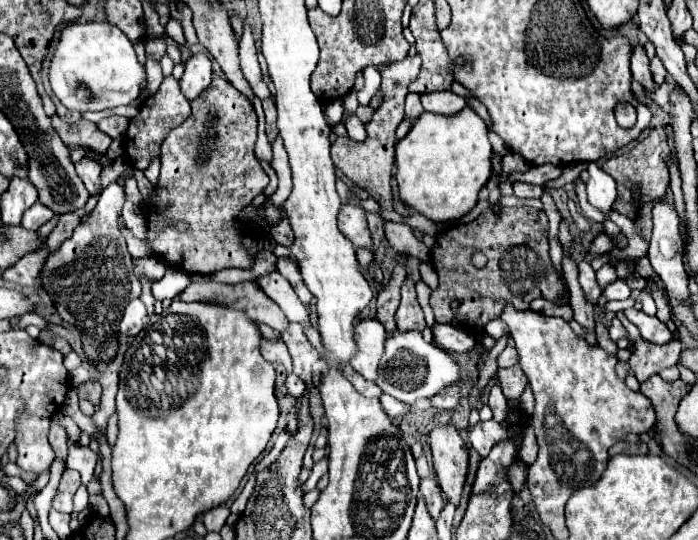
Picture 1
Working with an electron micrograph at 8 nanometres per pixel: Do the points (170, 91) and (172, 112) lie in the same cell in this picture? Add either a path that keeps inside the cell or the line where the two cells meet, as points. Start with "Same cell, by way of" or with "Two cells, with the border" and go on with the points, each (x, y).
Same cell, by way of (170, 102)

